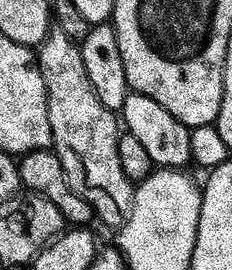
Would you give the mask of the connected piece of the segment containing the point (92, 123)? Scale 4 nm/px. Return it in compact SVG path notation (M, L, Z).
M53 27L46 42L40 45L38 63L48 91L54 153L61 160L68 183L91 206L97 221L119 230L128 219L134 191L134 182L122 170L122 160L118 158L121 121L117 113L102 106L90 82L81 45L66 38L60 28Z

